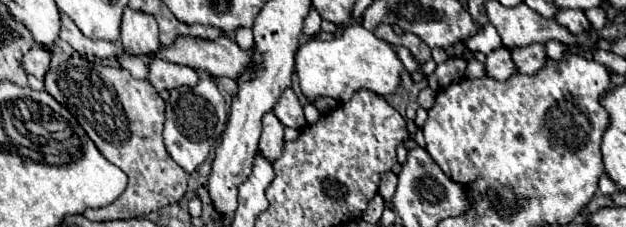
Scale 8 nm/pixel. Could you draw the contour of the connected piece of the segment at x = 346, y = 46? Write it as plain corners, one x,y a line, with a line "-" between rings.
359,22
347,26
339,36
307,40
303,46
299,46
295,56
295,72
299,74
301,92
311,102
321,96
347,102
351,94
361,88
367,88
379,96
391,94
401,82
403,70
405,66
397,58
395,48
377,38
371,30
365,30
365,26

